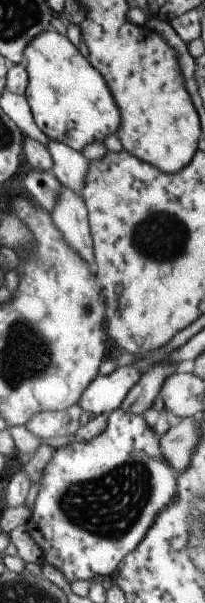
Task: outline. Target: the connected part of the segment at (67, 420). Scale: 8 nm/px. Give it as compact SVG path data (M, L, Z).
M76 404L60 411L40 411L24 421L23 426L41 441L53 443L58 437L74 434L79 427L80 413Z

